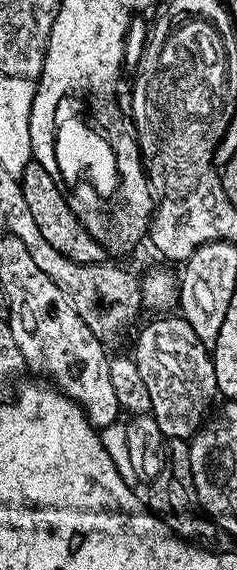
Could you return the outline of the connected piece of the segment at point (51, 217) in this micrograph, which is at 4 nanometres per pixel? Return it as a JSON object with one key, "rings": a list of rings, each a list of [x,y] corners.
{"rings":[[[30,161],[23,169],[19,182],[23,201],[27,201],[27,209],[31,209],[31,217],[35,217],[35,225],[39,225],[39,233],[43,233],[43,238],[46,239],[47,245],[51,245],[51,249],[56,249],[63,253],[63,257],[76,263],[106,262],[105,246],[95,241],[91,233],[87,233],[87,229],[77,220],[75,213],[67,205],[65,195],[57,188],[56,178],[49,175],[47,169],[43,169],[43,165]]]}

